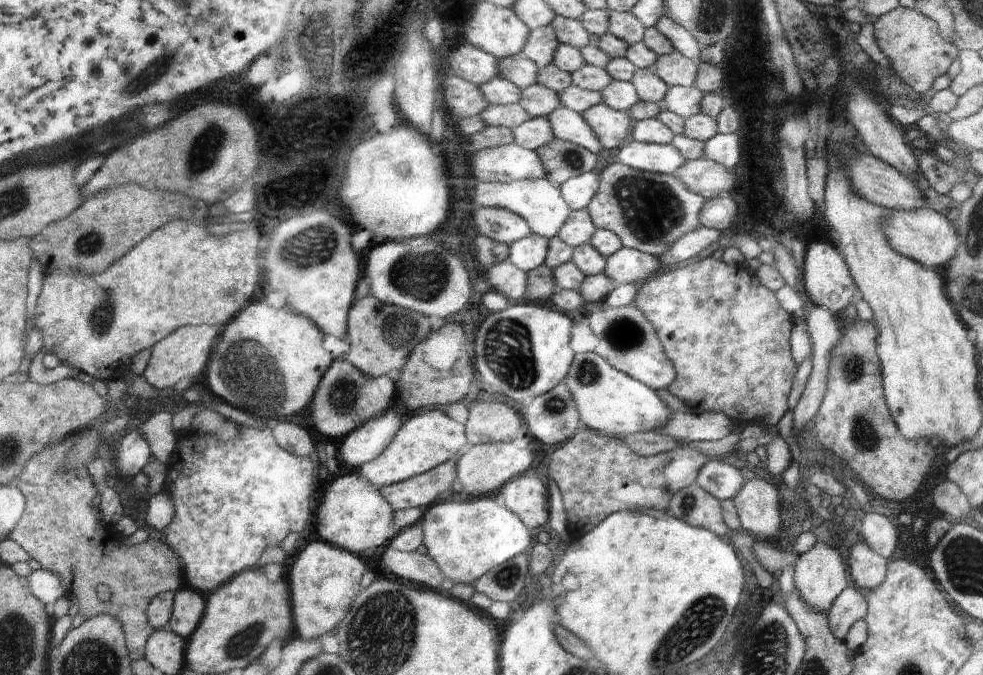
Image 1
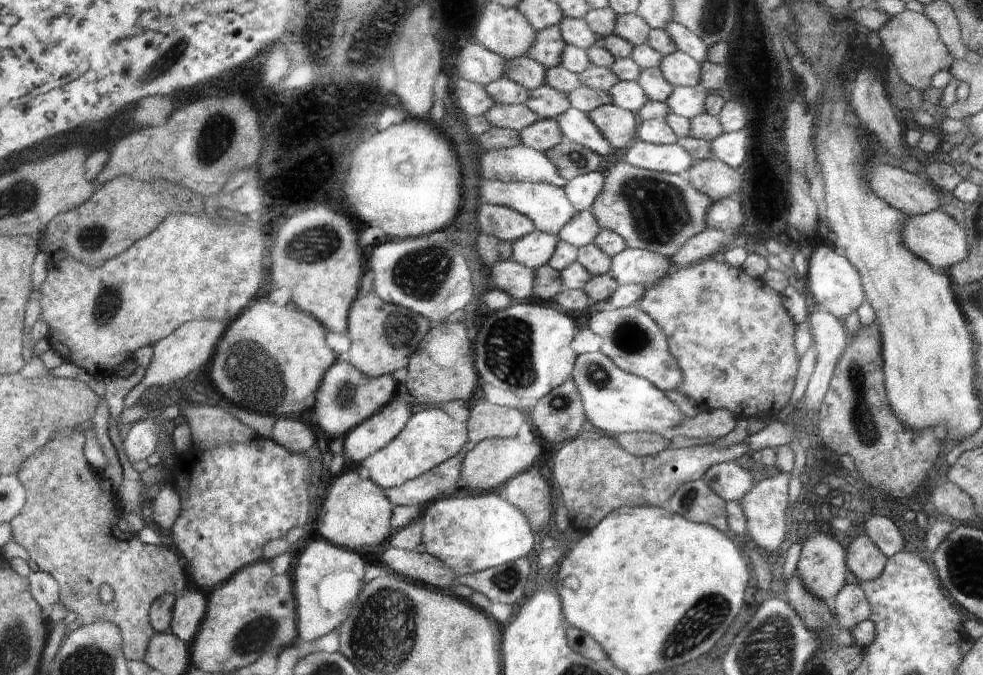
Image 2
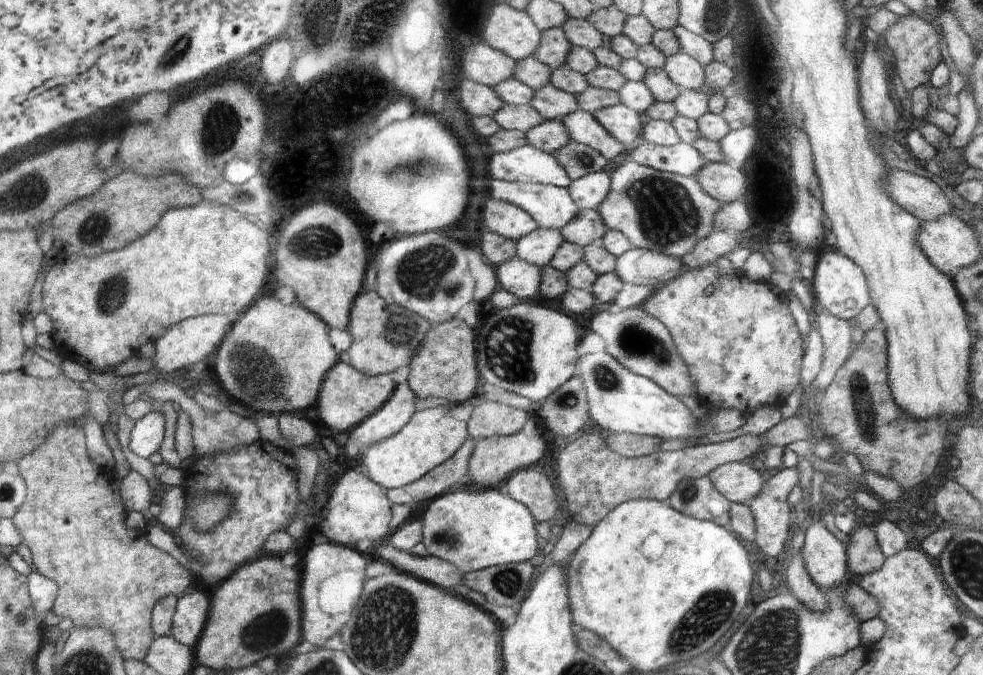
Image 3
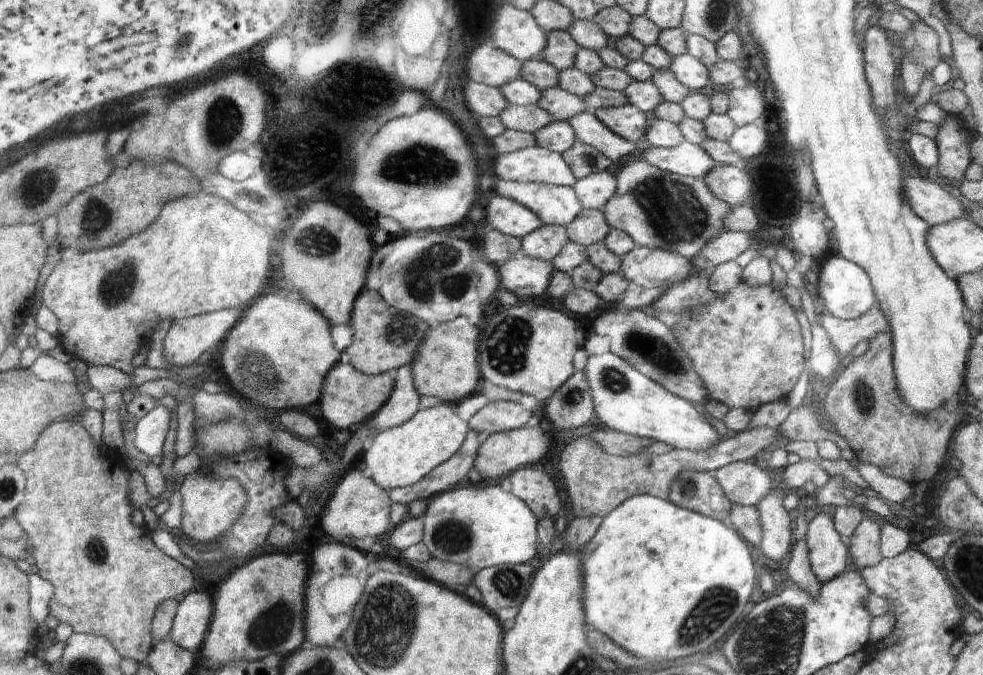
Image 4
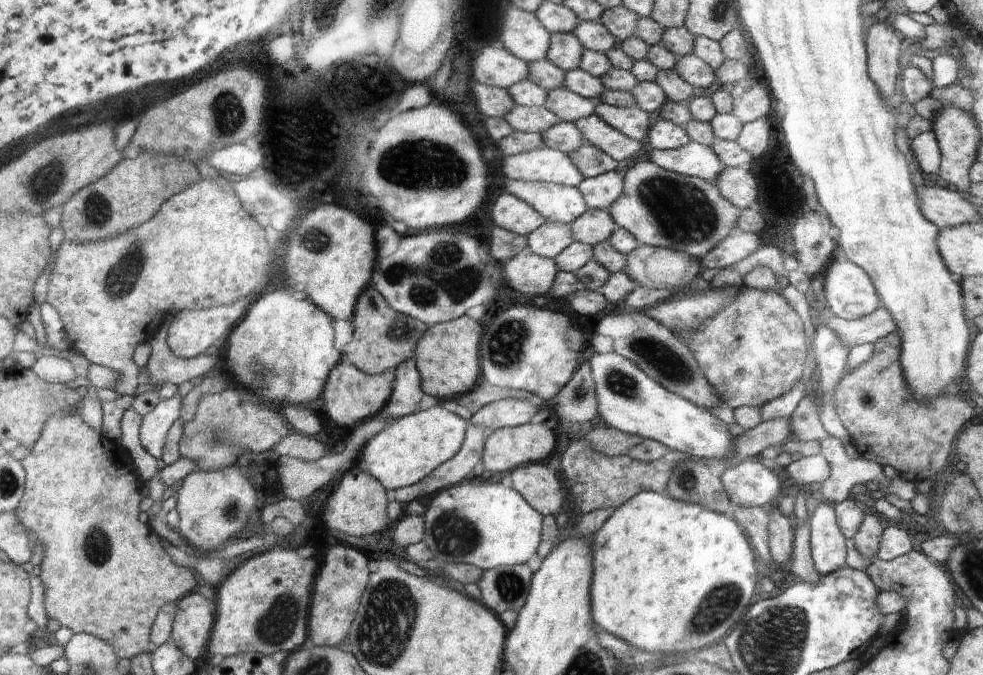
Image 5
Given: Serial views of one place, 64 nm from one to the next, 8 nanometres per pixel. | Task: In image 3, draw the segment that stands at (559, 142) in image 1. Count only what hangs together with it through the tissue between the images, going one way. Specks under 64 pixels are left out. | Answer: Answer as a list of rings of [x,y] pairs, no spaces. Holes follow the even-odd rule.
[[[572,139],[552,154],[558,159],[560,166],[567,171],[572,181],[584,175],[602,171],[608,164],[597,150]]]

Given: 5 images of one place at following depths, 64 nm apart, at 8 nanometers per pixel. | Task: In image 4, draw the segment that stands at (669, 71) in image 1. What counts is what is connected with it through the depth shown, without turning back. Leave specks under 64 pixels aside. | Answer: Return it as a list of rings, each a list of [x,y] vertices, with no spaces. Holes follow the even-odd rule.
[[[687,52],[672,57],[670,72],[674,78],[681,82],[688,90],[701,91],[710,84],[709,70],[697,58],[690,56]]]

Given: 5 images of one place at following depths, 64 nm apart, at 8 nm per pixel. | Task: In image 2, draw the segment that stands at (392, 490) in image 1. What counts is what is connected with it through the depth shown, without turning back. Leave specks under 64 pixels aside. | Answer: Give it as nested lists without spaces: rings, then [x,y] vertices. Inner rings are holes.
[[[463,448],[454,457],[449,458],[434,469],[403,485],[387,489],[388,498],[396,506],[412,506],[439,500],[444,496],[452,496],[461,486],[462,461],[467,453]]]

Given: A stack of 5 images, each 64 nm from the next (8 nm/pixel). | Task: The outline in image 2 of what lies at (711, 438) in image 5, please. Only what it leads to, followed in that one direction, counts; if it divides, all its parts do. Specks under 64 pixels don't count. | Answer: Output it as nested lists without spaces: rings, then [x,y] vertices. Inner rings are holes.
[[[600,351],[580,354],[576,358],[572,378],[582,398],[590,427],[608,436],[643,432],[671,436],[674,428],[686,417],[659,387],[642,377],[623,371]]]

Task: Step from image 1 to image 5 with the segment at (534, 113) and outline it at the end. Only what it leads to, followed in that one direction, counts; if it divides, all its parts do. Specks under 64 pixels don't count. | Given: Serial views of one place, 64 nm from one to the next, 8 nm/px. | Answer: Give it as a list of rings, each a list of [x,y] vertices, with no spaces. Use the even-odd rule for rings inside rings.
[[[555,88],[547,92],[543,105],[557,116],[558,121],[574,123],[594,113],[596,104],[564,88]]]

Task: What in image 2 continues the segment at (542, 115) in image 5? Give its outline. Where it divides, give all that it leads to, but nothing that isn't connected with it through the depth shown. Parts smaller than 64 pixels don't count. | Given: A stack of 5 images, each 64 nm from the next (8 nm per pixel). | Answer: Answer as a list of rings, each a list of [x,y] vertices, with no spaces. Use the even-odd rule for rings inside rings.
[[[494,104],[483,114],[492,127],[522,130],[537,120],[535,112],[526,105]]]

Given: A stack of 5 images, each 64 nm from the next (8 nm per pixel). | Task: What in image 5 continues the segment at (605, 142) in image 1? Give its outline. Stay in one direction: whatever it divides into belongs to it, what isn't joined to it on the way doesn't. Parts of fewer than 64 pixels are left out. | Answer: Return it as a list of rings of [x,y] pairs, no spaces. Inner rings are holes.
[[[598,103],[595,105],[594,113],[607,122],[608,126],[647,146],[651,129],[650,115],[638,106],[615,107]]]

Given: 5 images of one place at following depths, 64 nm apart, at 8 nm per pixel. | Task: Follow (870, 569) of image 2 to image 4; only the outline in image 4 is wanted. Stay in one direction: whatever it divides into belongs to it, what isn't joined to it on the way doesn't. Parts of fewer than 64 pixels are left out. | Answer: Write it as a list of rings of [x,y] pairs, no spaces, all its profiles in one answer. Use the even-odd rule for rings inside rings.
[[[863,518],[862,522],[852,533],[850,550],[853,558],[854,570],[862,571],[879,564],[884,560],[880,556],[881,526],[875,521]]]

